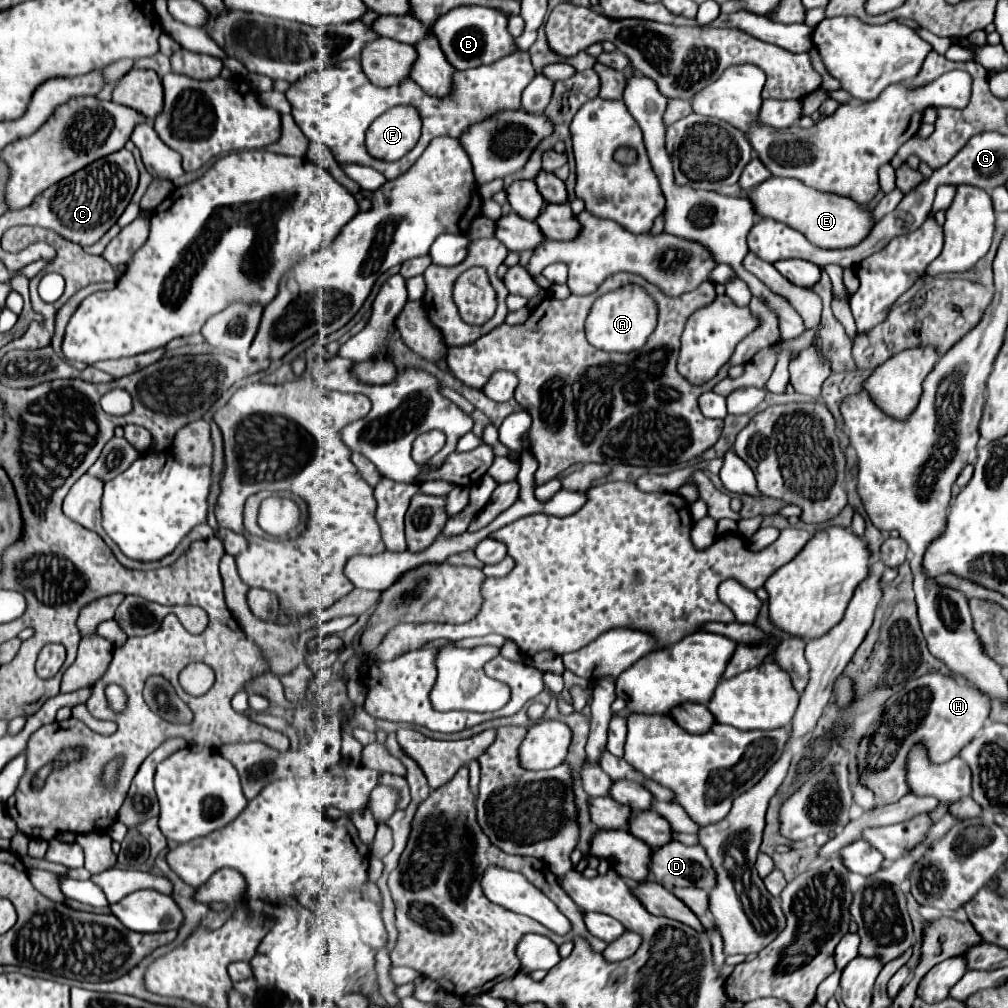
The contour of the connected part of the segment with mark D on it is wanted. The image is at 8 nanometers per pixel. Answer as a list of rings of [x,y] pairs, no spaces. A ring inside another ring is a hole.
[[[673,841],[653,851],[651,879],[669,891],[677,887],[699,887],[711,891],[717,883],[717,873],[701,845],[687,847]]]

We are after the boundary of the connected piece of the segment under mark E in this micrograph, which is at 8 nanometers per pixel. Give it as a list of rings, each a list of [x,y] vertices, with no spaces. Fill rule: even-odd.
[[[771,177],[769,181],[755,187],[749,195],[749,199],[755,205],[755,211],[759,217],[771,217],[775,221],[781,221],[797,231],[801,231],[813,245],[823,249],[845,249],[855,247],[863,239],[867,239],[869,231],[873,231],[875,223],[871,217],[871,211],[857,201],[825,191],[817,191],[811,187],[805,187],[799,179],[781,179]]]

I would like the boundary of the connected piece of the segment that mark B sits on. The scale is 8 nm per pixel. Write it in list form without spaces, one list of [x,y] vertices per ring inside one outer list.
[[[465,5],[465,7],[455,7],[441,15],[433,23],[433,35],[439,39],[441,49],[445,51],[447,59],[457,67],[457,69],[469,69],[477,65],[489,65],[495,63],[497,59],[509,55],[511,51],[517,49],[515,39],[507,31],[509,17],[493,7],[479,7],[479,5]]]

